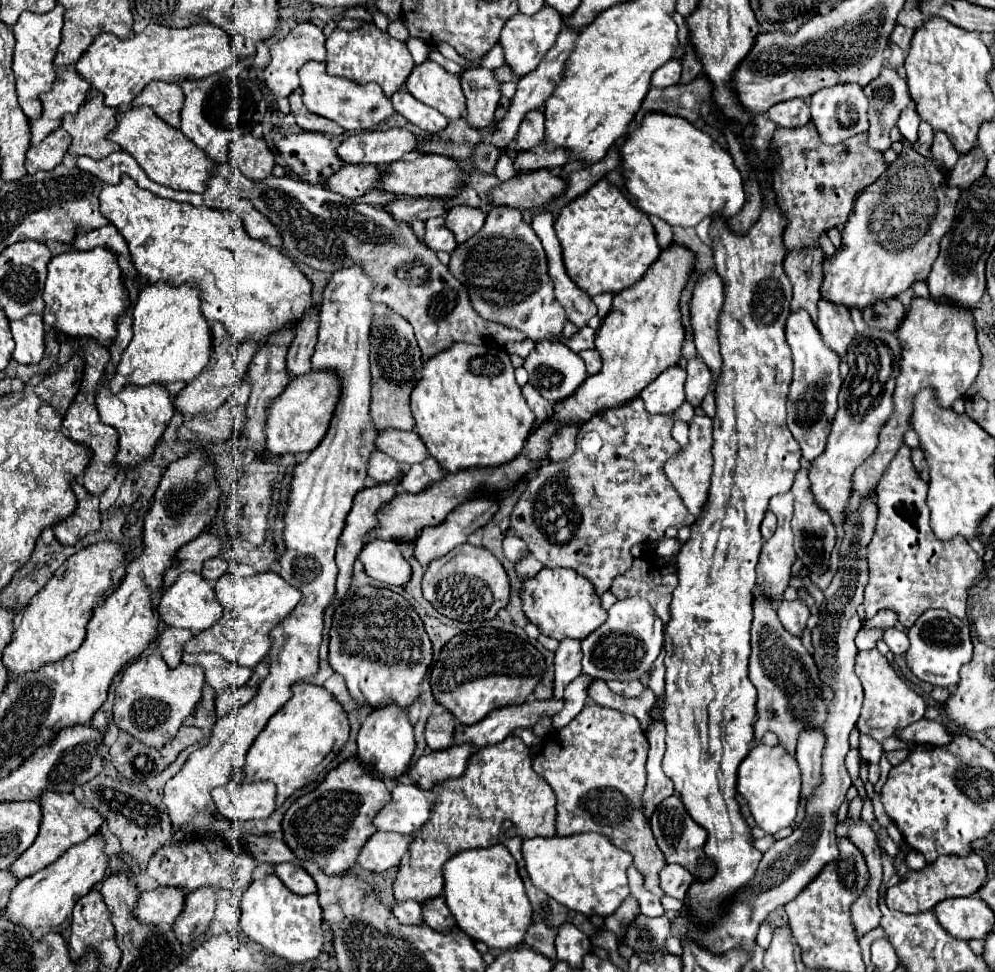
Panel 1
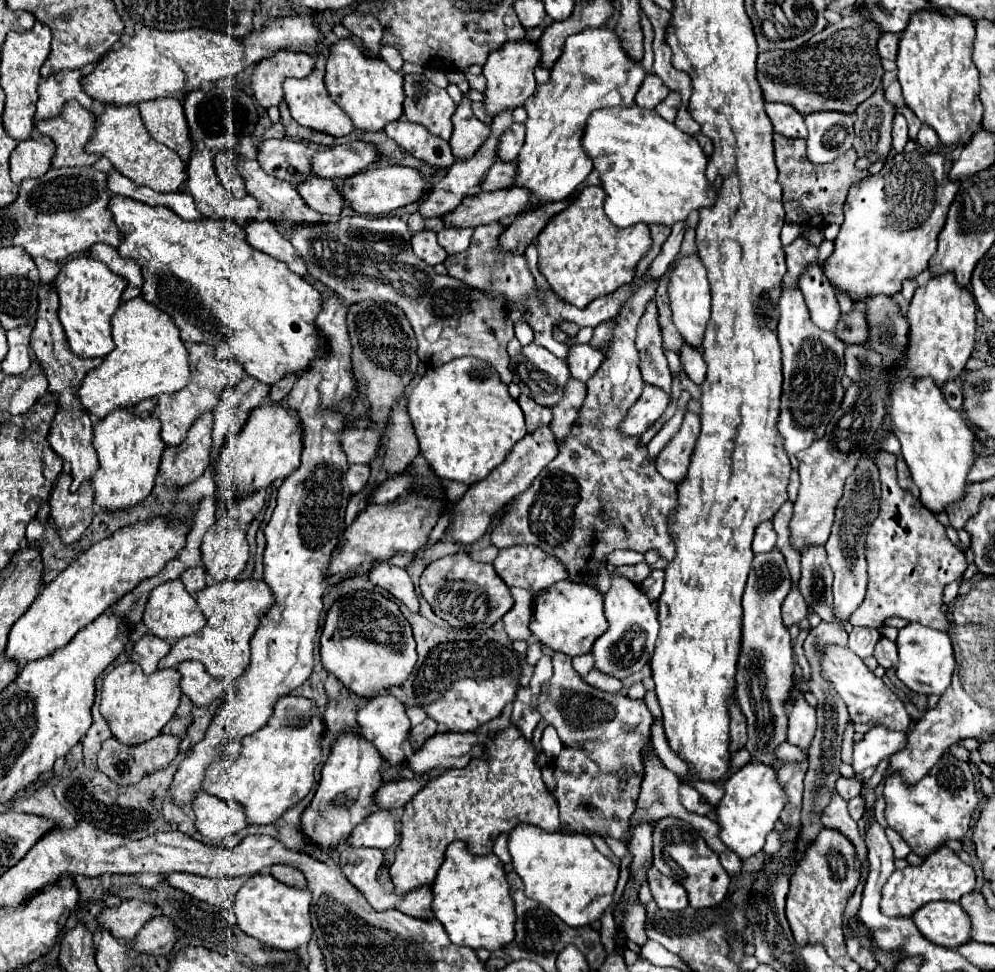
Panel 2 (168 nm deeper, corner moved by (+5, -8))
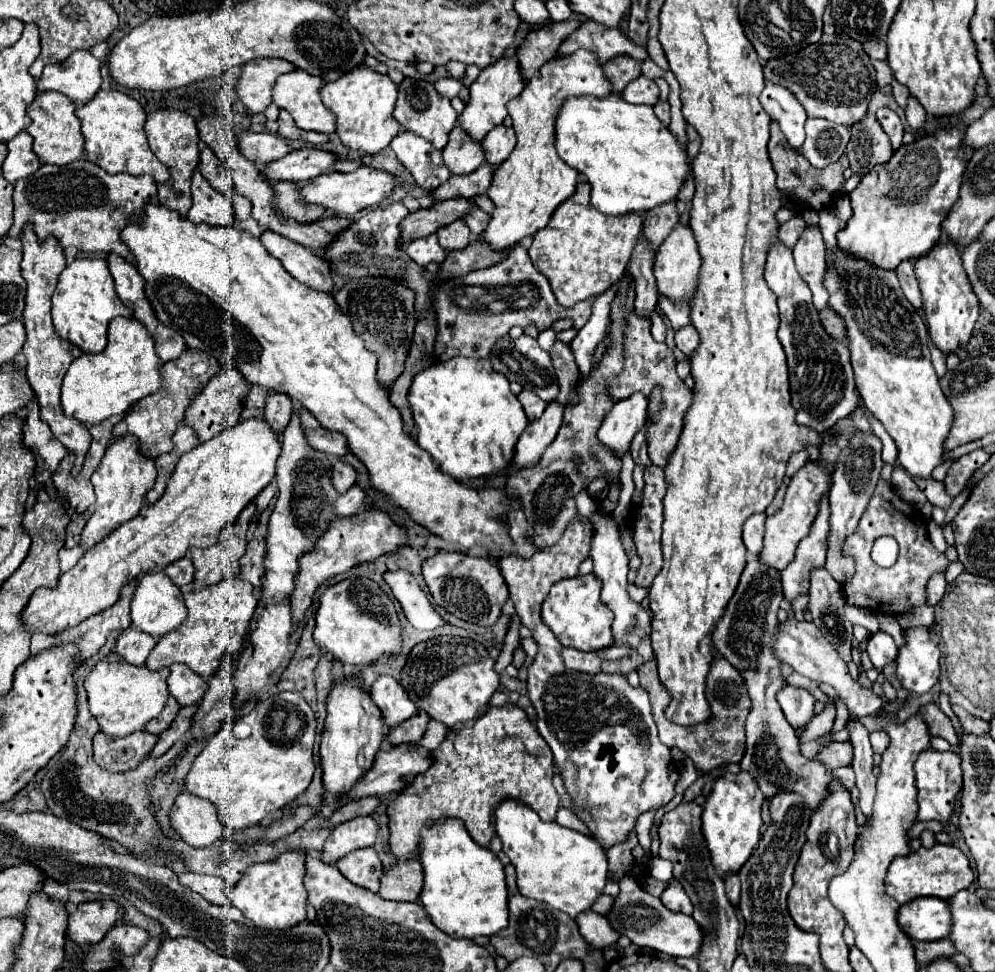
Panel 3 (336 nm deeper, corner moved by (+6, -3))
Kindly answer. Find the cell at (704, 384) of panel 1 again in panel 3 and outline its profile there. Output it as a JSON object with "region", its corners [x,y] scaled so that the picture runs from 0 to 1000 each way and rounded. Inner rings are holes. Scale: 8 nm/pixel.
{"region":[[[692,333],[692,335],[686,335],[684,340],[678,342],[678,354],[684,362],[688,362],[688,366],[694,366],[696,360],[703,356],[703,344],[701,340]]]}

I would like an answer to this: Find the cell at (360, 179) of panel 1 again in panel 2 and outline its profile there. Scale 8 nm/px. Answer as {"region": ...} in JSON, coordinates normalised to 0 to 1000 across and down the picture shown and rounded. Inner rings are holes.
{"region":[[[312,182],[304,190],[299,190],[299,199],[306,203],[306,207],[320,219],[328,221],[342,221],[348,207],[340,197],[336,197],[338,188],[332,184],[320,184]]]}

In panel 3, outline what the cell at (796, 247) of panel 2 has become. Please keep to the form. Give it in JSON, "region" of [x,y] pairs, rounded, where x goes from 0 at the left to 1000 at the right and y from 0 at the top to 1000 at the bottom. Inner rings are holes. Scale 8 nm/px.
{"region":[[[799,220],[797,224],[793,224],[793,228],[789,228],[789,230],[783,233],[783,247],[789,249],[789,253],[797,255],[799,249],[801,249],[801,245],[805,243],[807,235],[809,235],[809,226]]]}

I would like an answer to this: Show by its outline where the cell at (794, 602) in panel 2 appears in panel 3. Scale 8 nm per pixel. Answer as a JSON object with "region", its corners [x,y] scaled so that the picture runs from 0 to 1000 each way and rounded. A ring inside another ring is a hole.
{"region":[[[831,510],[825,512],[825,521],[821,527],[821,533],[817,535],[815,547],[803,558],[801,570],[797,578],[785,588],[787,609],[793,619],[797,619],[803,611],[813,607],[813,591],[819,584],[825,584],[829,580],[829,566],[833,553],[833,514]]]}

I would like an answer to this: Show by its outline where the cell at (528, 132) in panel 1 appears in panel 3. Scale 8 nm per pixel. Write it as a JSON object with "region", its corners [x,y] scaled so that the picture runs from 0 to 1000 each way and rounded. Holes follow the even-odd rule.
{"region":[[[499,130],[495,132],[483,146],[483,152],[487,154],[487,167],[493,171],[502,171],[512,163],[512,158],[518,152],[518,134],[510,130]]]}

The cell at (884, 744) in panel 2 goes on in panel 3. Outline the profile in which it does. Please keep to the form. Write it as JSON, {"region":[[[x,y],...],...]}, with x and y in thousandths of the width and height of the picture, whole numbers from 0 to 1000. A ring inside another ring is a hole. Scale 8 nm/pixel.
{"region":[[[837,763],[829,767],[817,782],[825,784],[831,792],[853,788],[857,782],[857,767],[855,763]]]}

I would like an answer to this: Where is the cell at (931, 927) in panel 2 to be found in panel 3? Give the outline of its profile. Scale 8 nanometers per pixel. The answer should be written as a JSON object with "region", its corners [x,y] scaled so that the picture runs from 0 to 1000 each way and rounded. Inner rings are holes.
{"region":[[[920,924],[904,932],[902,947],[916,967],[948,967],[954,963],[956,955],[956,938],[946,924]]]}

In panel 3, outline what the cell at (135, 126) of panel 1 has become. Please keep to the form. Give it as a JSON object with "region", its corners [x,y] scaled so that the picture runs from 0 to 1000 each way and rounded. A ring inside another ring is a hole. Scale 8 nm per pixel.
{"region":[[[99,93],[89,107],[77,109],[75,117],[81,123],[81,136],[85,142],[85,160],[89,167],[102,171],[108,179],[120,179],[120,177],[128,177],[132,181],[150,179],[156,183],[158,189],[170,183],[168,171],[162,169],[150,154],[144,134],[148,119],[136,101],[118,93],[110,95]]]}

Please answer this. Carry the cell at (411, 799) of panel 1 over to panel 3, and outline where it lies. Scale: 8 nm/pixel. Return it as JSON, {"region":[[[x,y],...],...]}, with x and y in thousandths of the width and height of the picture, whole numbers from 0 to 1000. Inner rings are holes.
{"region":[[[359,840],[351,846],[345,846],[343,850],[337,850],[329,860],[323,885],[327,889],[337,889],[341,883],[355,874],[371,872],[377,868],[377,858],[379,848],[373,840]]]}

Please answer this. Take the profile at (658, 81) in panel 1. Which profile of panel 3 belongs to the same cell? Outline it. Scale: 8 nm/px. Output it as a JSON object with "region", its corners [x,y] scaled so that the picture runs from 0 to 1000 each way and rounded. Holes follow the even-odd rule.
{"region":[[[642,78],[636,82],[628,93],[626,93],[626,103],[632,107],[648,107],[648,109],[658,109],[662,103],[662,91],[656,82]]]}

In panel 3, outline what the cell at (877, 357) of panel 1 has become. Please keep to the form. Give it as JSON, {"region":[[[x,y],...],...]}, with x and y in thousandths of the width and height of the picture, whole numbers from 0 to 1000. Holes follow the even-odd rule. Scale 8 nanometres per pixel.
{"region":[[[853,428],[853,430],[847,430],[845,434],[841,434],[839,440],[835,440],[833,444],[829,444],[829,447],[827,447],[827,457],[823,459],[823,463],[825,463],[825,473],[821,473],[821,475],[811,475],[811,479],[805,481],[805,484],[795,492],[795,498],[793,498],[793,502],[791,502],[787,521],[785,521],[777,531],[771,531],[771,535],[769,535],[767,566],[763,568],[763,576],[767,576],[767,580],[771,580],[773,584],[787,586],[787,584],[799,574],[799,566],[801,566],[803,556],[807,556],[807,553],[813,549],[813,543],[815,543],[815,539],[817,539],[817,535],[819,535],[819,531],[821,531],[823,512],[833,506],[835,488],[837,488],[837,484],[839,484],[841,469],[843,469],[845,463],[853,457],[853,451],[855,451],[855,447],[857,447],[859,442],[861,442],[861,440],[857,438],[857,432],[855,432],[855,428]]]}

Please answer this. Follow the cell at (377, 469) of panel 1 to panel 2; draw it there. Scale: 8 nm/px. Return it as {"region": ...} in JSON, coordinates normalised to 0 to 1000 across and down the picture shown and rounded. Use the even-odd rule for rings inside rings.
{"region":[[[352,478],[348,493],[350,493],[352,505],[354,507],[360,507],[360,505],[366,503],[366,499],[372,493],[372,480],[370,478]]]}

